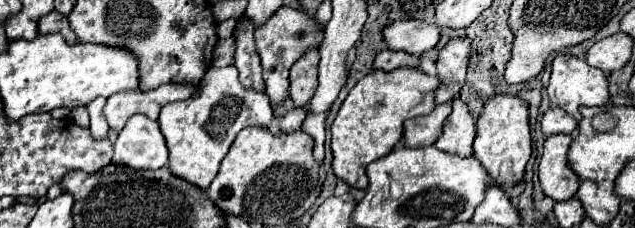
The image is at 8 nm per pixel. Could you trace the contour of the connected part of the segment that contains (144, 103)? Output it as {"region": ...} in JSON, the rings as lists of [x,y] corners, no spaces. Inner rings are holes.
{"region":[[[167,83],[153,91],[121,91],[107,99],[103,107],[103,117],[107,119],[111,129],[121,131],[131,115],[143,113],[149,119],[157,119],[163,105],[183,101],[191,97],[193,91],[195,87],[183,83]]]}

